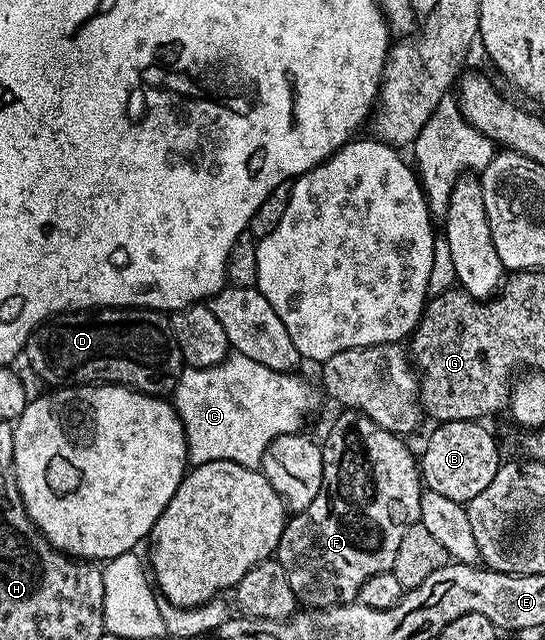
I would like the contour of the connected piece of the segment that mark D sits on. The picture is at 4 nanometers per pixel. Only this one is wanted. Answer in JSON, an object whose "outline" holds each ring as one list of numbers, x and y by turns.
{"outline":[[95,308,52,317,29,335,23,356,49,386,122,384,159,397,172,393,183,371,170,317,152,308]]}

